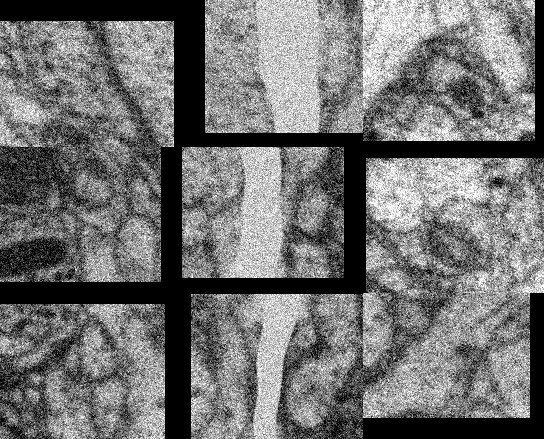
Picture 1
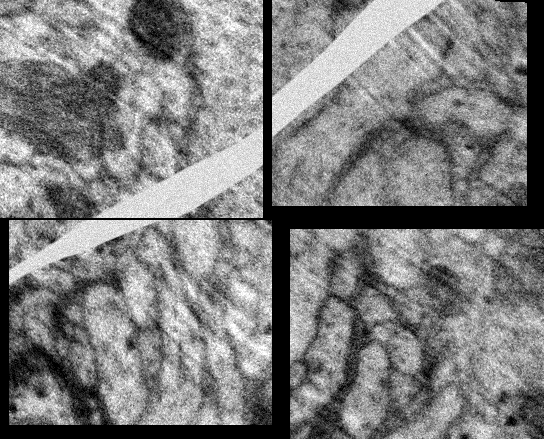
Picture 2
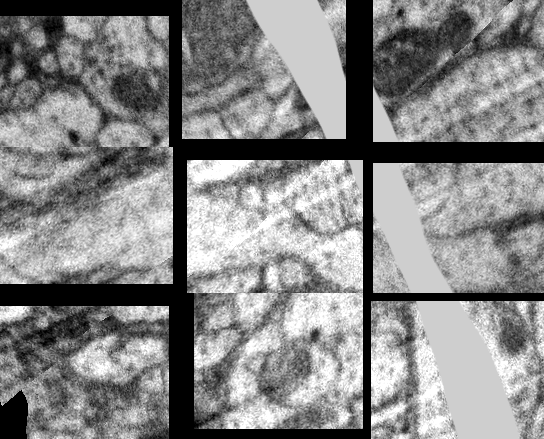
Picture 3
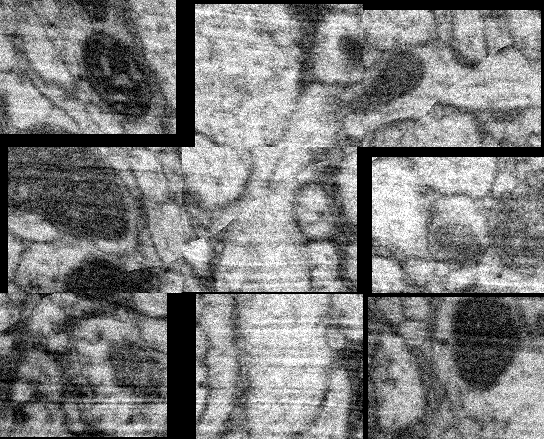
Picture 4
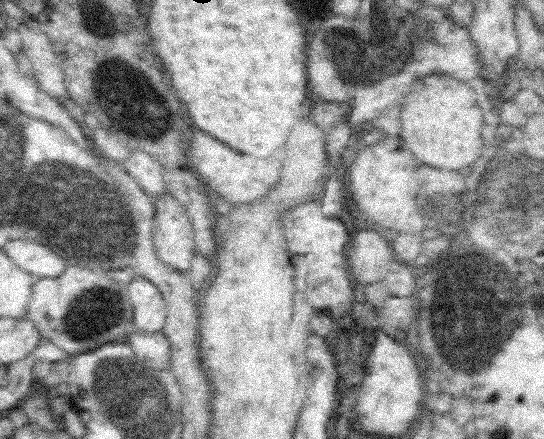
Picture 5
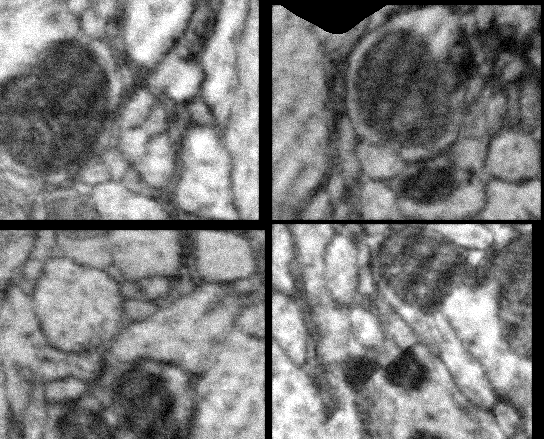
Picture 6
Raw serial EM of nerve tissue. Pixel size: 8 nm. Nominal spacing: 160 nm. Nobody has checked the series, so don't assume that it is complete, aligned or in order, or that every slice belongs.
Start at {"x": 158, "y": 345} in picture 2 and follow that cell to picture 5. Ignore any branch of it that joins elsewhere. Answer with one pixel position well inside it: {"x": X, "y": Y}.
{"x": 154, "y": 350}

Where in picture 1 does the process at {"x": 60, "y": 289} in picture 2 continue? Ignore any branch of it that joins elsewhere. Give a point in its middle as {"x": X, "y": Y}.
{"x": 3, "y": 346}

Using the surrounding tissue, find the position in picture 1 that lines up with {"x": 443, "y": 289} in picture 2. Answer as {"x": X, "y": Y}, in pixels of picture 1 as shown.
{"x": 457, "y": 246}

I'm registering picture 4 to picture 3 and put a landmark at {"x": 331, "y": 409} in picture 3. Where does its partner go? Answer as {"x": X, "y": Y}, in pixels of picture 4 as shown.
{"x": 502, "y": 206}

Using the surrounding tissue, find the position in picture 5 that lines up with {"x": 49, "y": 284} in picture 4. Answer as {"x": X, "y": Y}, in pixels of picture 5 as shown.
{"x": 50, "y": 317}

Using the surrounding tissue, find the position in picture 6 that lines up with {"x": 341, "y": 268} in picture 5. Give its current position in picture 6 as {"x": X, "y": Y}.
{"x": 186, "y": 160}

